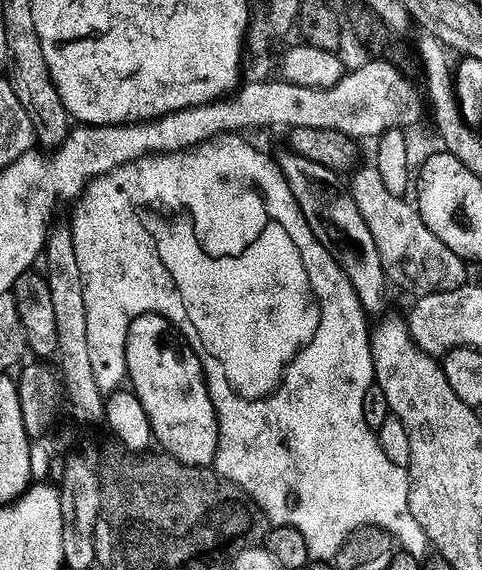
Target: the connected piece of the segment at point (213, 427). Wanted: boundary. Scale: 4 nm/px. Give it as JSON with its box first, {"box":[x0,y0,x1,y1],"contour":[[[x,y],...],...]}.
{"box":[127,315,220,468],"contour":[[[155,315],[154,340],[138,340],[132,338],[127,344],[127,362],[129,364],[129,379],[133,391],[142,399],[146,413],[154,424],[154,435],[160,434],[165,441],[170,442],[186,460],[198,468],[213,465],[220,455],[220,412],[216,407],[212,388],[206,385],[206,372],[202,369],[202,360],[182,341],[177,327],[166,315]]]}

